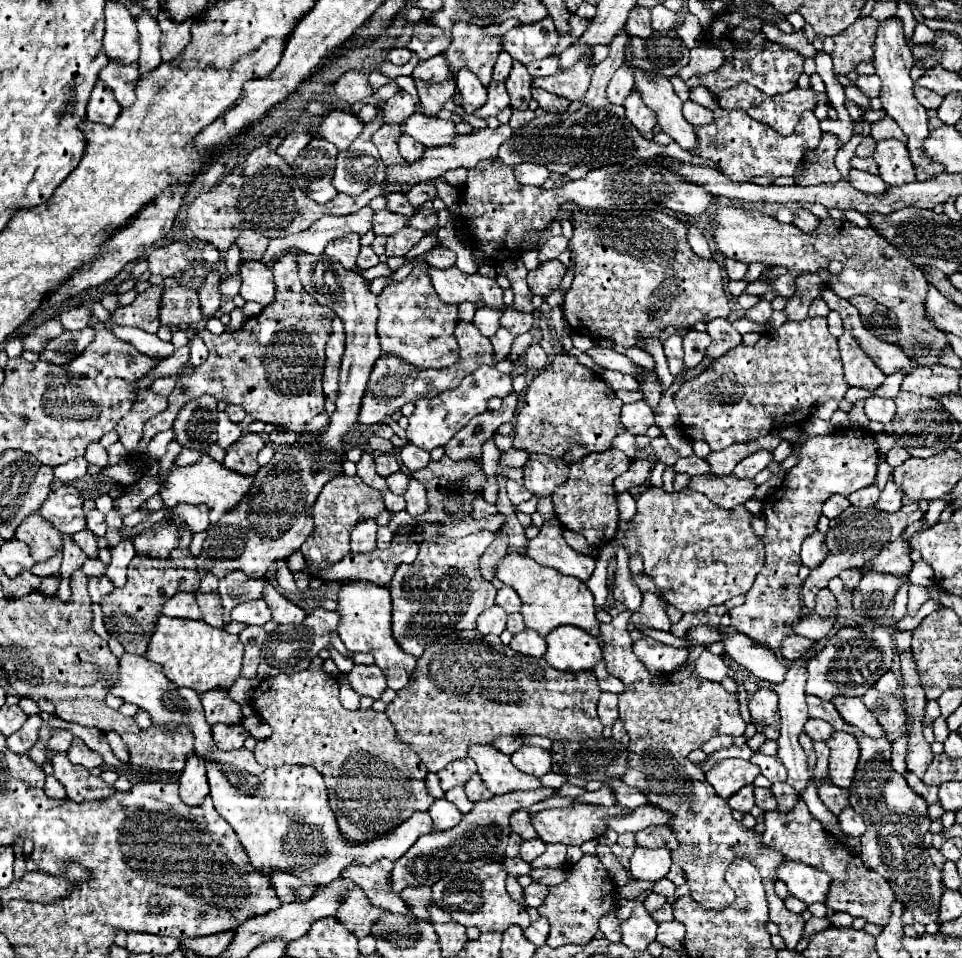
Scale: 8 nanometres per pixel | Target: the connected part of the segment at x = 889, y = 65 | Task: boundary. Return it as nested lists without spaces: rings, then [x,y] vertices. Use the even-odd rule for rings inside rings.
[[[890,16],[890,18],[880,22],[880,26],[876,30],[876,40],[874,40],[874,54],[876,54],[874,56],[874,68],[882,80],[882,92],[880,92],[882,108],[886,110],[888,116],[892,116],[898,122],[902,132],[908,136],[908,152],[910,152],[912,164],[916,168],[916,178],[918,180],[930,180],[930,178],[938,176],[940,172],[944,172],[944,166],[926,158],[926,154],[922,150],[922,140],[930,134],[928,126],[926,126],[928,114],[926,114],[926,108],[922,104],[918,104],[918,100],[912,92],[912,86],[914,86],[910,80],[910,68],[914,66],[912,64],[912,52],[906,44],[902,20],[898,16]]]

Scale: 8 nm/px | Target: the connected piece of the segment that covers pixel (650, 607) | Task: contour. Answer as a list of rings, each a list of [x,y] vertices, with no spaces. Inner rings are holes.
[[[652,592],[644,594],[644,602],[642,602],[640,610],[636,610],[632,614],[632,624],[634,624],[634,630],[632,630],[634,640],[640,640],[646,636],[644,632],[638,630],[638,626],[648,626],[648,628],[662,630],[662,632],[670,632],[670,626],[672,626],[668,616],[666,616],[664,602]]]

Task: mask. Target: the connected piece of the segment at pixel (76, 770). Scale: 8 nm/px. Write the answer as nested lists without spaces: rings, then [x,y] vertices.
[[[58,752],[52,756],[52,766],[54,766],[54,776],[64,784],[66,796],[76,802],[84,800],[102,800],[110,798],[116,788],[106,784],[102,778],[94,778],[90,770],[84,766],[76,766],[68,760],[66,752]]]

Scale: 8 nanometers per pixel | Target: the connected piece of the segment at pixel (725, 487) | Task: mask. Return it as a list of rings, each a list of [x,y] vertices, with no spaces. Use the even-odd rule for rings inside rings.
[[[734,474],[728,476],[694,476],[688,488],[706,494],[714,504],[724,510],[730,510],[738,504],[744,504],[748,498],[754,496],[758,484],[754,480],[736,478]]]

